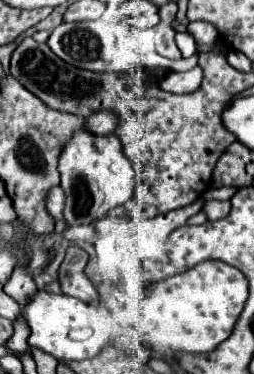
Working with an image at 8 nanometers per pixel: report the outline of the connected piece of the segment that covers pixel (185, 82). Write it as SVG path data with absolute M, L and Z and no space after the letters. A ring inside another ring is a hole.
M195 67L191 71L185 73L167 73L165 77L161 77L159 87L167 93L193 93L203 79L203 71L201 67Z

